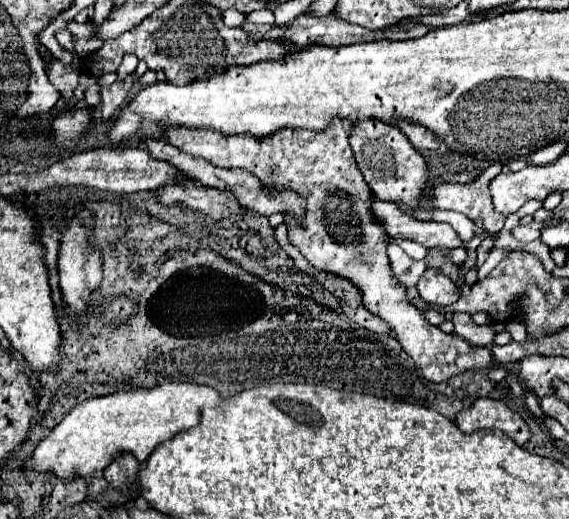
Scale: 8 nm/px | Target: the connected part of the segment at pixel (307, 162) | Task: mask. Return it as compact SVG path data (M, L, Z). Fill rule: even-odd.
M340 119L334 121L334 125L322 133L308 131L308 129L282 129L270 137L256 139L250 135L238 135L238 137L224 137L222 133L210 133L210 131L198 131L198 129L170 129L166 135L166 141L178 147L184 153L190 153L194 157L202 157L208 163L216 167L240 167L256 175L262 183L262 187L272 189L272 191L296 191L304 201L306 201L306 211L302 219L296 219L292 215L286 217L288 225L288 241L318 269L326 273L334 273L336 277L342 277L350 281L356 289L362 293L362 303L372 315L378 315L388 323L392 329L396 341L404 347L404 351L414 359L414 363L422 369L424 377L432 383L444 383L450 377L456 377L464 371L470 369L492 369L494 361L492 355L486 347L476 347L458 337L456 333L444 333L440 327L434 327L426 321L424 313L410 303L406 297L406 287L400 285L394 279L394 273L390 269L390 259L388 259L388 245L390 245L390 235L384 229L384 223L374 215L372 211L372 201L374 195L366 181L362 179L362 173L354 161L354 153L350 149L348 133L346 127Z

